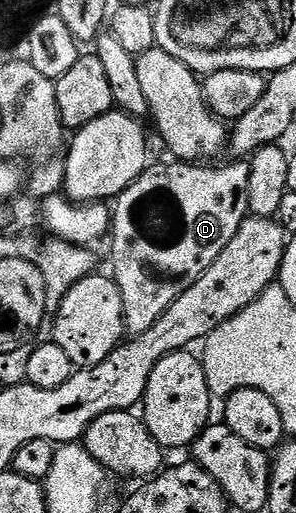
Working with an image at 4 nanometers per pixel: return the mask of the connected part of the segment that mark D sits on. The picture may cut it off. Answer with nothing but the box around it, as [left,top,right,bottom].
[111,162,250,334]

